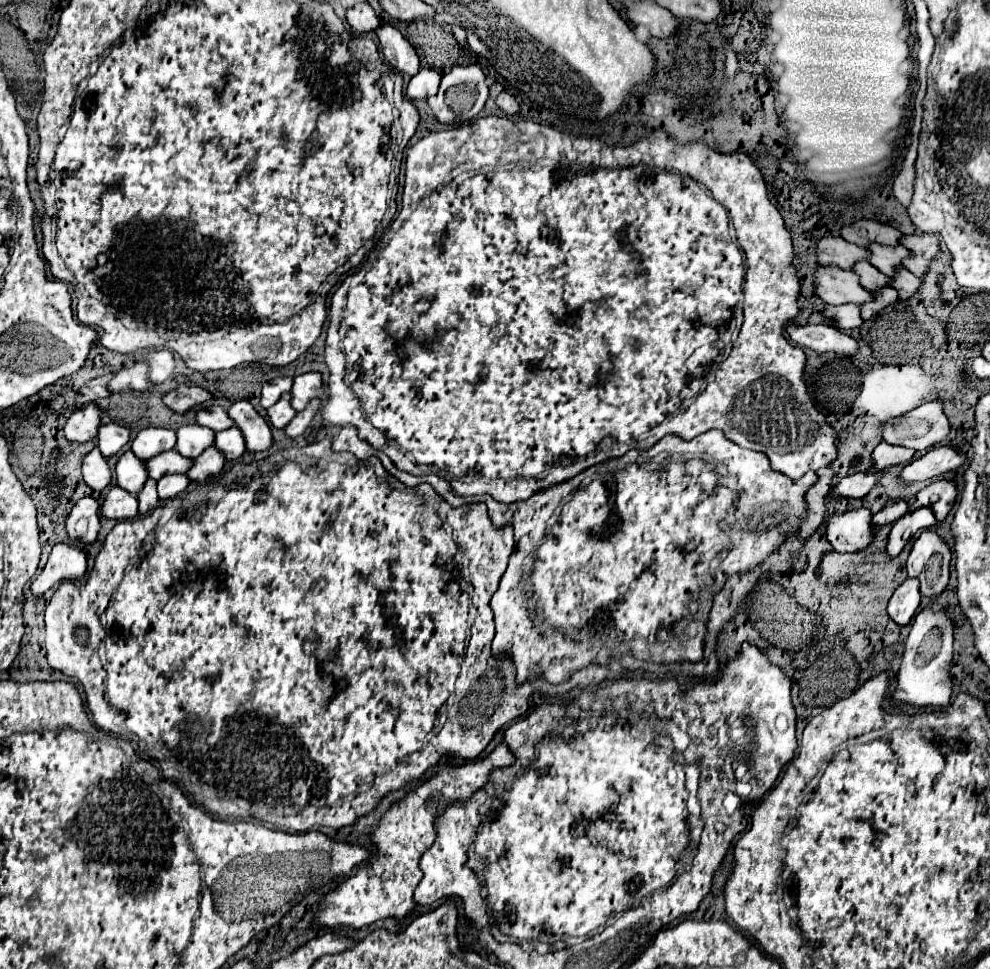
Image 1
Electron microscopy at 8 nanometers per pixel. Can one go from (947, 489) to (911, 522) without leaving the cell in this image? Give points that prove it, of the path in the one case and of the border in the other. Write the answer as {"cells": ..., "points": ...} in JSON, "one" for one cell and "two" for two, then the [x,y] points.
{"cells":"two","points":[[909,511],[915,511],[919,508],[924,507],[932,508],[932,511],[935,513],[936,519],[938,521]]}

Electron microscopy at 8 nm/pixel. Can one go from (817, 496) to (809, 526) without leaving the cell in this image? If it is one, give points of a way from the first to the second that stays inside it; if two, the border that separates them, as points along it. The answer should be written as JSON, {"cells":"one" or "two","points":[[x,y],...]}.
{"cells":"one","points":[[818,517]]}

